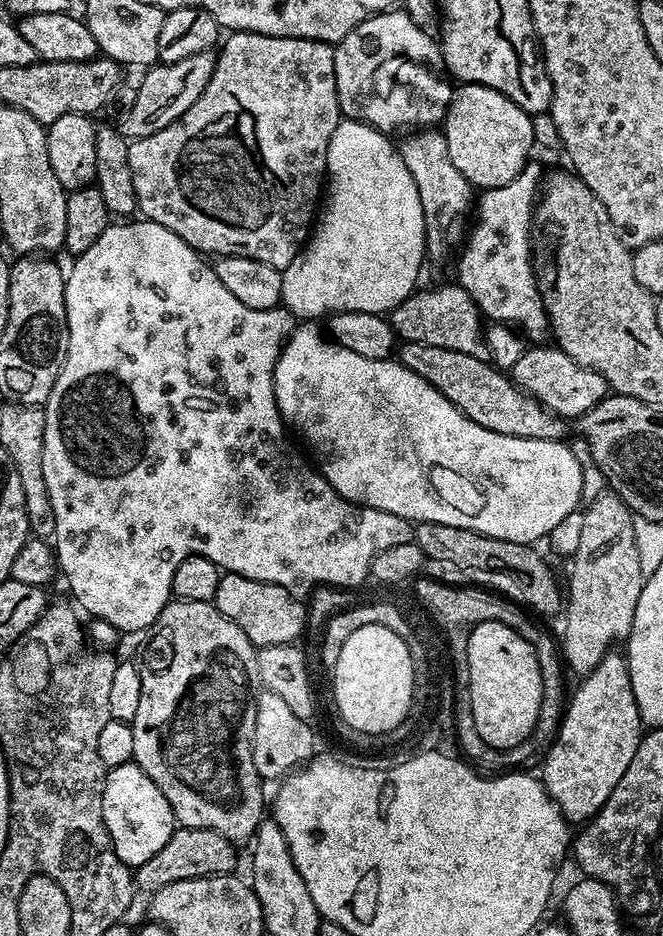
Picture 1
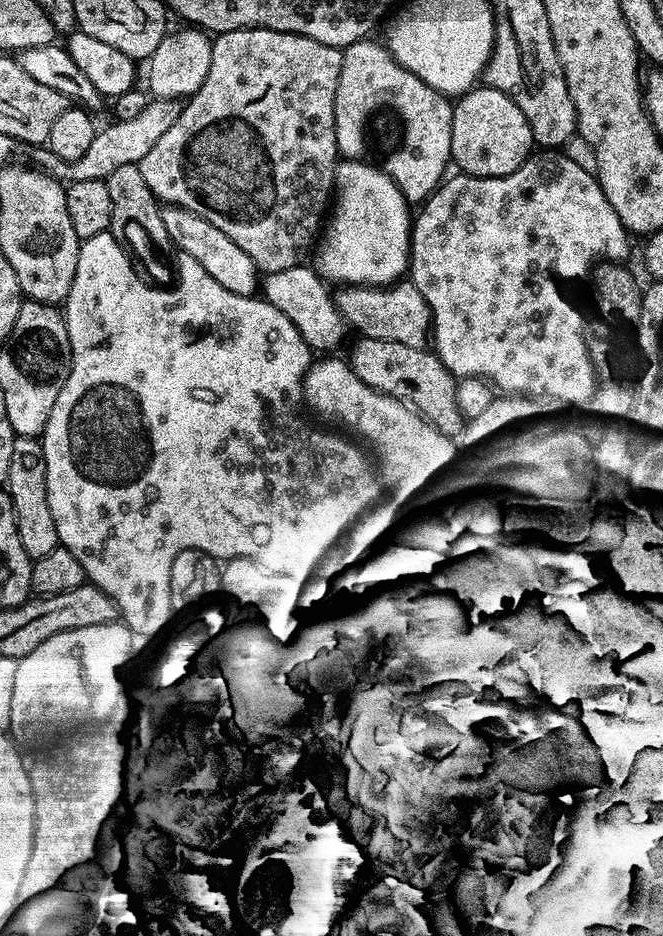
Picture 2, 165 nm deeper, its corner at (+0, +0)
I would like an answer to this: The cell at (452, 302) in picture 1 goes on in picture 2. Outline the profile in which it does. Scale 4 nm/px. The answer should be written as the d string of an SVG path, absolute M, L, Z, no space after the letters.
M404 278L387 286L349 284L335 293L336 309L349 329L357 328L360 336L386 338L386 342L402 342L402 346L428 348L430 344L430 313L426 298Z

